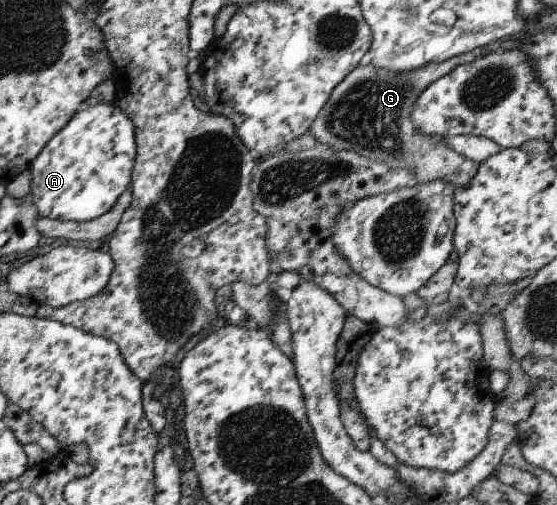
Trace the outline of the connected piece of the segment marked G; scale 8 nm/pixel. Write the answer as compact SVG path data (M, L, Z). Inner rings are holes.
M471 50L434 65L419 66L402 73L375 70L372 63L365 66L356 65L334 86L307 131L312 134L316 143L326 145L332 150L352 151L364 158L384 163L386 166L406 169L413 174L413 182L424 184L433 179L443 179L453 186L465 187L470 182L470 178L476 174L479 163L449 150L444 138L422 134L417 126L413 125L411 110L416 98L429 84L450 72L455 66L474 60L480 52L481 50Z

